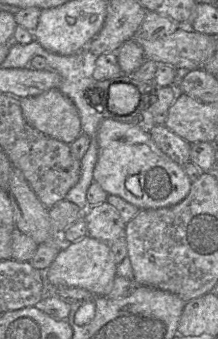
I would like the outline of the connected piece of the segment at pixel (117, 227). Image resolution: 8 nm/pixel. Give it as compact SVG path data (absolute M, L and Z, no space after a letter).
M107 201L96 206L88 206L84 217L87 222L88 235L97 240L109 244L125 236L126 223L119 212Z

